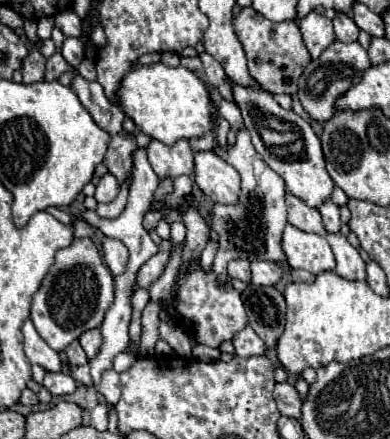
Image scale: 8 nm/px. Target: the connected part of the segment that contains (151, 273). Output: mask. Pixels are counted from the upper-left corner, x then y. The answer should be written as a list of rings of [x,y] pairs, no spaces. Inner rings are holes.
[[[163,239],[163,241],[159,243],[159,251],[157,251],[149,261],[145,261],[145,265],[141,265],[141,269],[139,269],[139,273],[137,273],[137,279],[135,279],[135,285],[137,285],[137,287],[149,289],[151,283],[161,277],[161,273],[163,273],[167,261],[169,261],[169,257],[171,257],[171,247],[173,247],[171,239]]]

